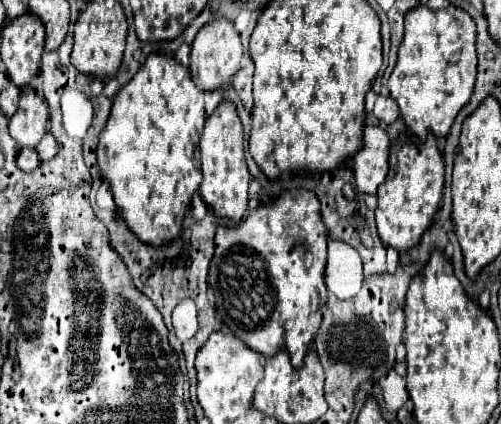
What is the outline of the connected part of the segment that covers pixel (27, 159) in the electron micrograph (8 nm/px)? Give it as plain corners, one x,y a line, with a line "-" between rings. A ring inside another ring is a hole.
35,149
19,151
19,155
17,155
17,167
19,167
21,171
31,173
31,171
35,171
39,165
41,165
41,161
39,161
39,155
37,155

